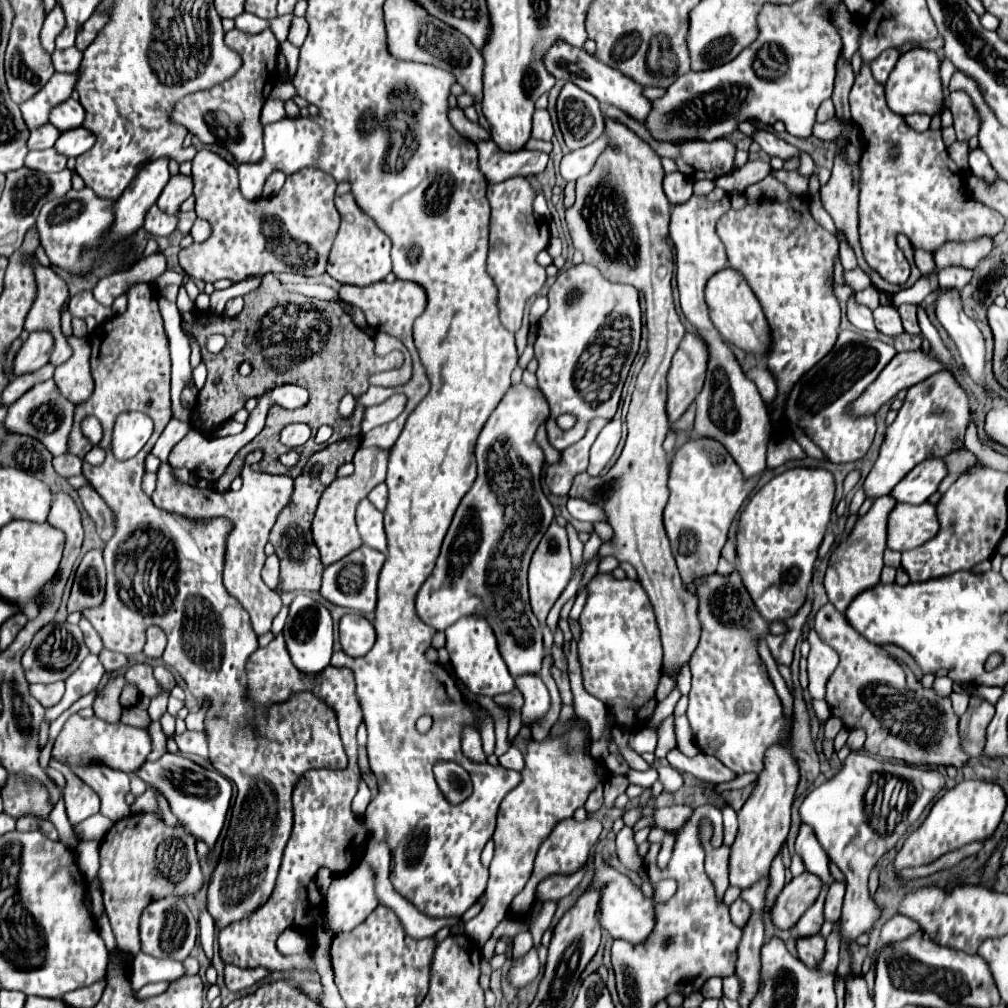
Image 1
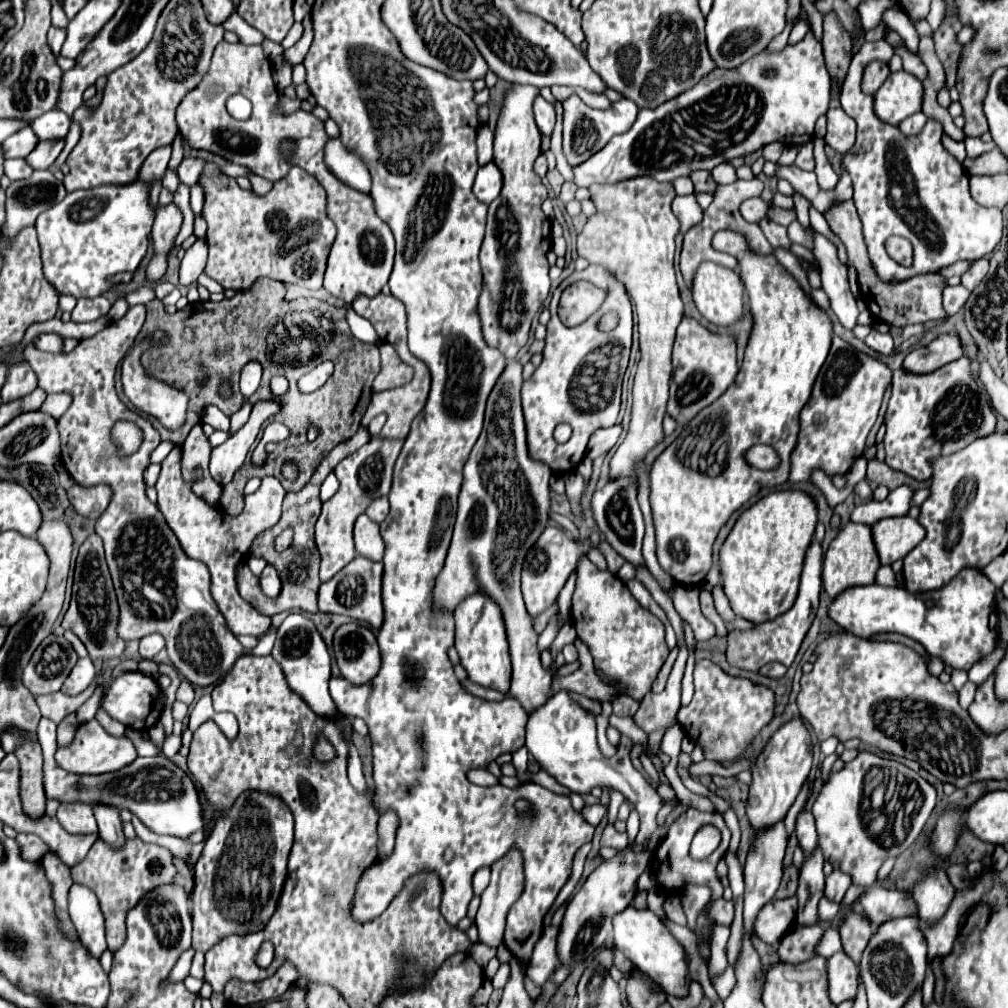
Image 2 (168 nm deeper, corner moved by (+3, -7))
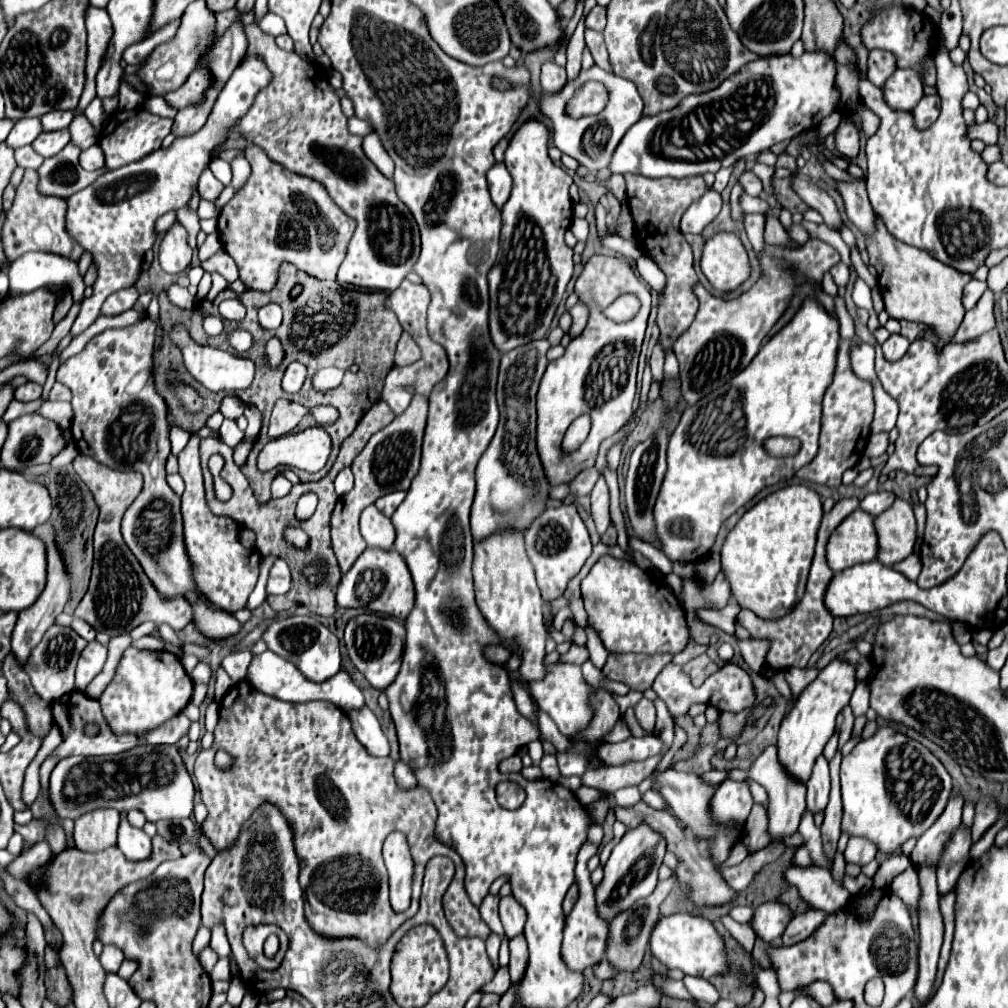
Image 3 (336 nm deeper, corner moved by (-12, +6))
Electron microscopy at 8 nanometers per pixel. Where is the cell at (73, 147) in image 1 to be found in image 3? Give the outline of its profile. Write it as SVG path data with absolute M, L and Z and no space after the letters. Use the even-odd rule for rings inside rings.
M58 129L58 131L40 133L40 137L32 143L32 147L34 147L34 151L40 153L42 157L54 157L54 155L58 155L68 143L70 143L70 131L68 131L68 129Z

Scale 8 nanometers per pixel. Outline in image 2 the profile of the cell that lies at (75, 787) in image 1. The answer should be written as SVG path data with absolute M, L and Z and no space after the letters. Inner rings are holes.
M81 802L61 804L57 810L61 828L69 834L97 834L97 822L93 810Z

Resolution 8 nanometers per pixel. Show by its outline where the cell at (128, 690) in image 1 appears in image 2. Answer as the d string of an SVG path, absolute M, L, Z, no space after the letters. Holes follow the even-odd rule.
M139 670L135 672L125 672L119 678L115 678L101 702L101 708L117 722L125 724L131 730L147 730L157 724L163 708L165 708L165 694L161 686L157 684L155 678L149 678L147 674L141 674Z

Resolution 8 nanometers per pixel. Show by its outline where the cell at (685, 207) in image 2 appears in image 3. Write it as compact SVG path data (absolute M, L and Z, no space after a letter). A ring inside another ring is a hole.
M708 187L706 193L698 201L694 201L682 215L680 223L682 233L702 233L702 229L720 213L720 207L722 207L720 193Z

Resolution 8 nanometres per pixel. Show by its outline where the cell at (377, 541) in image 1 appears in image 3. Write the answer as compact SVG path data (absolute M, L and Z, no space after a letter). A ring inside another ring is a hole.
M368 505L360 515L360 533L366 539L368 547L392 549L394 545L394 525L392 521L376 509L376 505Z

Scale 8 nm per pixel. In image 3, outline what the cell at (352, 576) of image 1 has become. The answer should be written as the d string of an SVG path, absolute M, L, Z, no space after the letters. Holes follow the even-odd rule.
M372 547L366 549L350 567L350 571L342 575L336 589L336 603L338 607L356 607L356 609L388 613L404 621L414 605L414 585L402 555L394 549L390 551Z

